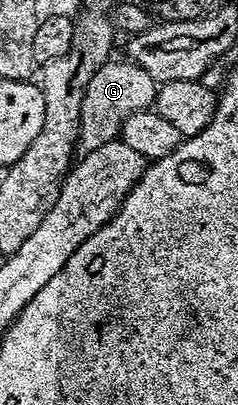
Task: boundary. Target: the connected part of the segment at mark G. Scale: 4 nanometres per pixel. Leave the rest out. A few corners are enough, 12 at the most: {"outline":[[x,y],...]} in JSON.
{"outline":[[108,59],[89,78],[79,110],[83,152],[150,109],[157,82],[139,64]]}

